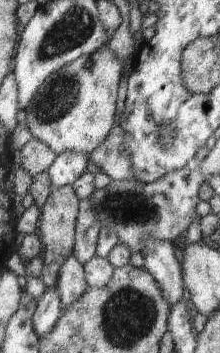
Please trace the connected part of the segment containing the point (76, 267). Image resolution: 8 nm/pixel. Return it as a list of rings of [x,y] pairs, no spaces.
[[[72,252],[60,265],[55,288],[64,308],[69,307],[77,298],[80,298],[88,287],[89,284],[86,282],[83,266]]]

